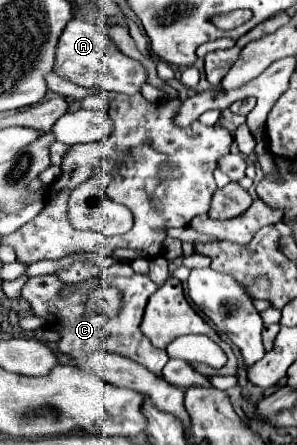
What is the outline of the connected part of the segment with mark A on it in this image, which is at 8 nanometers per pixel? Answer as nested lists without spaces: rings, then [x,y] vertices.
[[[71,19],[69,25],[63,29],[57,45],[55,73],[87,89],[99,87],[103,91],[123,95],[137,95],[141,93],[141,87],[147,83],[147,69],[139,61],[123,55],[99,25],[93,25],[83,19]]]

